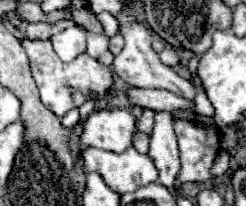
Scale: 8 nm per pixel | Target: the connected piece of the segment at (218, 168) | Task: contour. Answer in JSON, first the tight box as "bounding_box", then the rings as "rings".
{"bounding_box":[212,149,230,177],"rings":[[[220,149],[218,155],[216,155],[216,163],[212,165],[212,175],[214,175],[214,177],[220,177],[220,175],[228,173],[228,169],[230,169],[230,167],[228,167],[228,159],[230,159],[228,151]]]}

